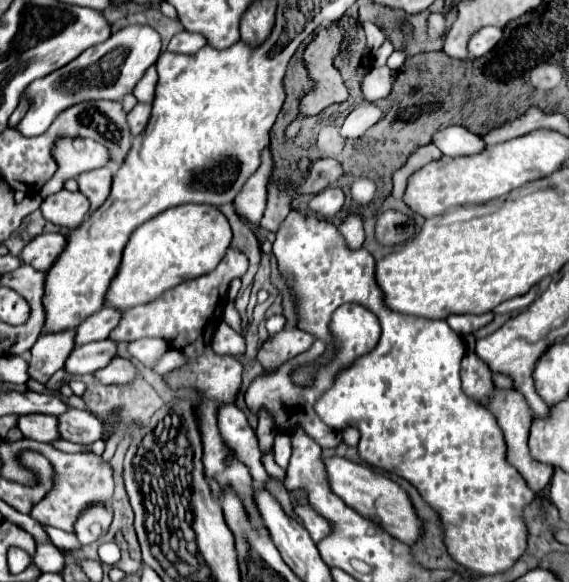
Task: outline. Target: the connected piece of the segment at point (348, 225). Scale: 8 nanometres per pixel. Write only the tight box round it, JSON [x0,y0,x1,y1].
[339,213,365,249]

